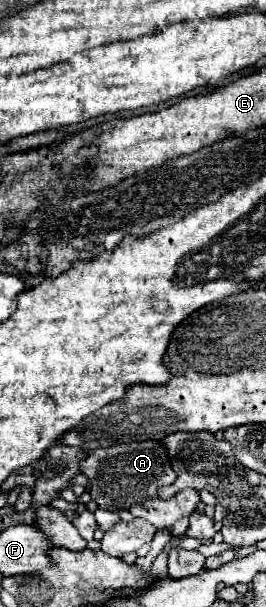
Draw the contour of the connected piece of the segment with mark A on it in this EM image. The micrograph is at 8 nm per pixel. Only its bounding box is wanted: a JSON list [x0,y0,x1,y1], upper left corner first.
[81,441,175,511]

